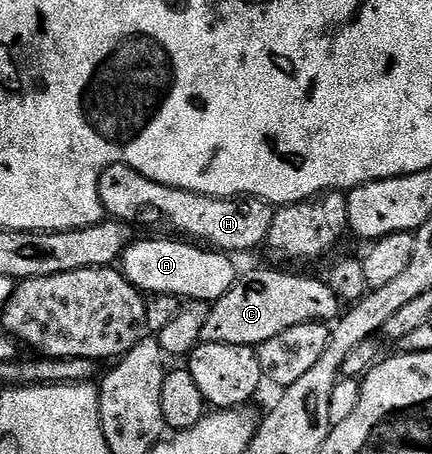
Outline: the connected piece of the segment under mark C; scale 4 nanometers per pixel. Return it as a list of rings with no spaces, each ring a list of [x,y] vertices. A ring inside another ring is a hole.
[[[255,269],[244,277],[242,274],[235,286],[211,305],[205,331],[201,331],[201,342],[258,347],[265,343],[265,339],[273,339],[273,335],[289,331],[289,327],[310,321],[331,323],[340,313],[341,303],[326,280],[298,277],[295,273],[282,273],[279,269]]]

